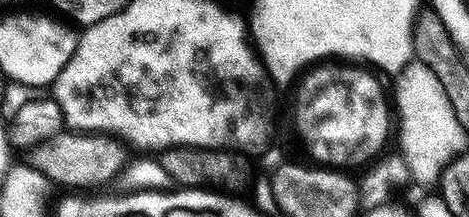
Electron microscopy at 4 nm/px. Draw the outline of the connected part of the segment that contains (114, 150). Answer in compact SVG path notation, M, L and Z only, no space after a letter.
M60 132L41 140L41 144L26 151L27 162L40 179L48 178L65 186L93 186L111 178L124 169L123 150L116 139L94 132Z

